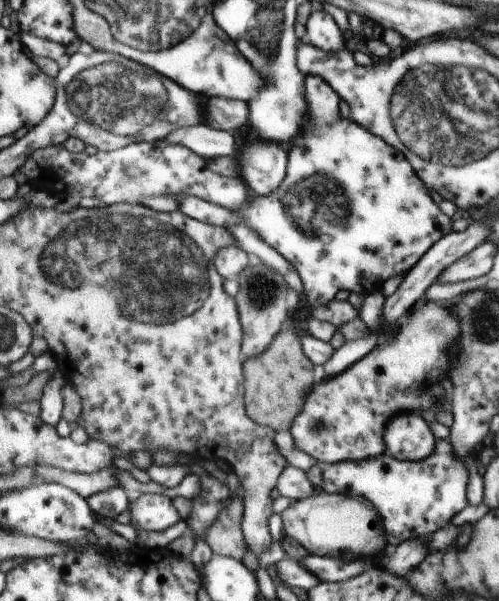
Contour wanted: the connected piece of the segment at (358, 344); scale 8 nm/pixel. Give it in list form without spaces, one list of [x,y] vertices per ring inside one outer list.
[[[376,333],[372,337],[368,337],[368,339],[344,343],[340,349],[337,349],[331,360],[323,365],[323,379],[327,380],[335,375],[340,375],[340,372],[344,373],[346,368],[364,359],[370,351],[374,351],[376,343],[378,343],[378,335]]]

